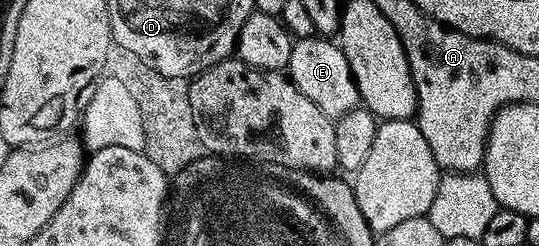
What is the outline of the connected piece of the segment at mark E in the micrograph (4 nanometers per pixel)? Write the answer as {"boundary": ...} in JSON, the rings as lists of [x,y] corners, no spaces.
{"boundary":[[[318,35],[298,38],[291,46],[286,72],[301,95],[313,99],[313,103],[317,103],[317,107],[321,107],[321,111],[325,111],[329,118],[338,119],[360,104],[353,71],[349,71],[343,50],[334,40]]]}

